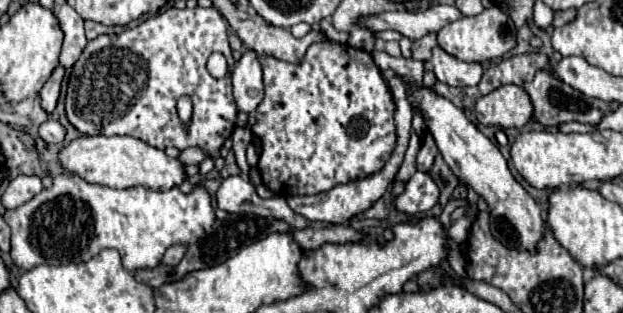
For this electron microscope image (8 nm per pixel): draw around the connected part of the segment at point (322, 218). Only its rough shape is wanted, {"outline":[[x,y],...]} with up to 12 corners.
{"outline":[[393,69],[383,71],[397,145],[379,173],[311,197],[287,199],[313,223],[347,223],[395,181],[409,145],[413,109]]}

